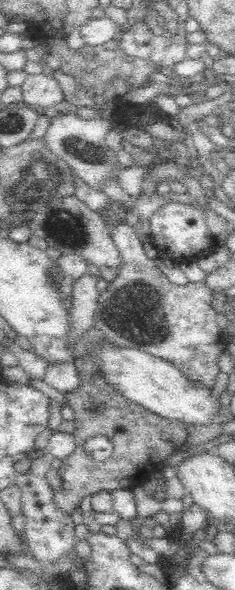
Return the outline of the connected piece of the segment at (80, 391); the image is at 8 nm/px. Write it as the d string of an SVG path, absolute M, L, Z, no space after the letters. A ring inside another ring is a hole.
M89 355L74 359L80 385L65 393L68 406L75 412L75 431L73 432L75 449L62 460L57 471L63 485L61 491L53 491L55 506L71 517L76 517L75 507L88 495L94 496L100 491L113 492L117 489L133 490L144 485L150 473L159 469L165 457L169 457L175 449L184 444L188 437L187 425L181 421L169 420L153 413L142 405L130 403L116 393L102 379L98 366ZM94 436L105 436L113 443L115 453L104 461L93 460L85 454L83 445Z

